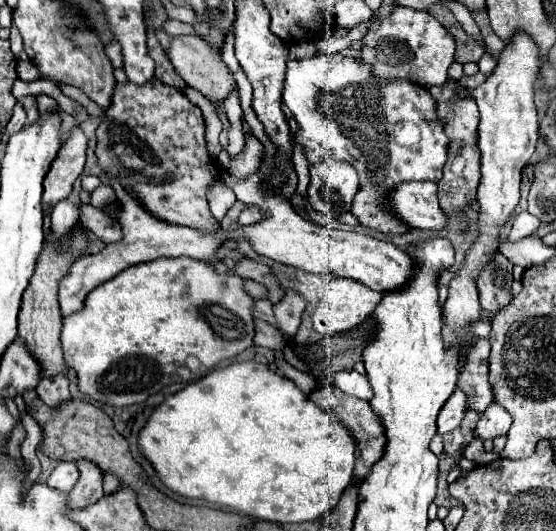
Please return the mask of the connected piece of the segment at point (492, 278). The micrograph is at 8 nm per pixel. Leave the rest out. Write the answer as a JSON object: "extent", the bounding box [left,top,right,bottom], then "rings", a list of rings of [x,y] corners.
{"extent":[479,254,511,320],"rings":[[[497,254],[495,260],[481,272],[479,278],[479,298],[481,306],[485,310],[485,316],[491,320],[501,308],[511,304],[511,290],[499,290],[501,278],[505,278],[503,270],[507,266],[507,258],[503,254]]]}

